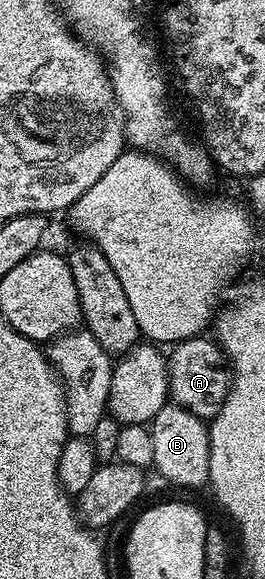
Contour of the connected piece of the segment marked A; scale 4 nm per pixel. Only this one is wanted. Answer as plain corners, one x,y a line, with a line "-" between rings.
208,336
187,338
175,343
167,351
166,357
168,359
169,399
175,405
189,410
194,416
205,420
215,418
232,386
232,372
219,342

